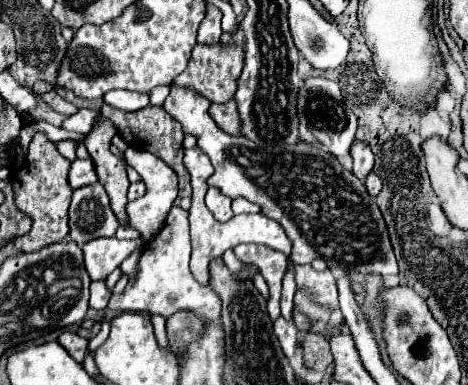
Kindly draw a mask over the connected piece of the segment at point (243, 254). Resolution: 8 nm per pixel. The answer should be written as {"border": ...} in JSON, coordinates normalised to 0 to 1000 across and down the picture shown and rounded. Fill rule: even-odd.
{"border":[[[515,631],[502,642],[502,662],[511,678],[528,688],[545,688],[562,725],[571,730],[575,745],[575,777],[571,777],[571,803],[579,831],[588,834],[596,816],[596,771],[600,771],[600,725],[613,699],[613,668],[596,652],[583,652],[566,636],[545,636],[545,631]]]}

